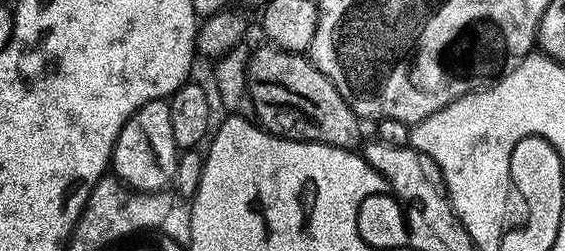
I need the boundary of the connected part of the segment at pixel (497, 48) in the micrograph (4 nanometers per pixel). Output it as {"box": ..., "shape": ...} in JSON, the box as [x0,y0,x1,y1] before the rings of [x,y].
{"box":[437,16,526,92],"shape":[[[485,16],[481,24],[465,22],[453,36],[449,34],[445,46],[437,54],[441,70],[455,82],[467,84],[471,92],[480,92],[482,88],[493,86],[505,78],[526,58],[525,54],[513,54],[509,48],[509,36],[505,28],[491,16]]]}

